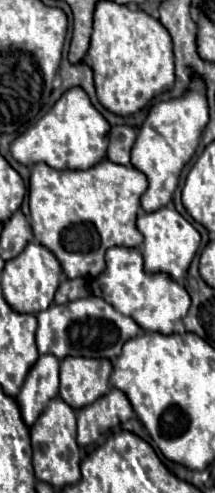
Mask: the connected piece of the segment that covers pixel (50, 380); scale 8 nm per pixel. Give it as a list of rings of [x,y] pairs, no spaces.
[[[40,355],[36,365],[30,369],[22,393],[16,397],[26,427],[32,427],[38,415],[46,409],[46,403],[58,397],[58,369],[60,361],[54,355]]]

